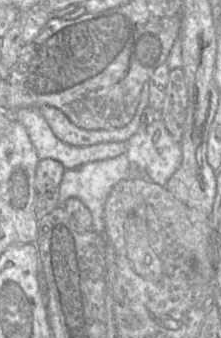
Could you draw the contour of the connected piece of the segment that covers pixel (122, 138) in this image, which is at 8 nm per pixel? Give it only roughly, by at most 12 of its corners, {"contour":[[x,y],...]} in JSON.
{"contour":[[146,81],[134,117],[119,129],[79,128],[48,105],[40,112],[54,135],[69,145],[127,142],[149,105]]}

